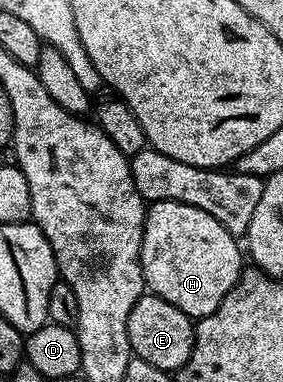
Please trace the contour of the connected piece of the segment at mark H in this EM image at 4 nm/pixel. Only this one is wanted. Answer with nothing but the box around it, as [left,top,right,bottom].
[139,200,245,320]

